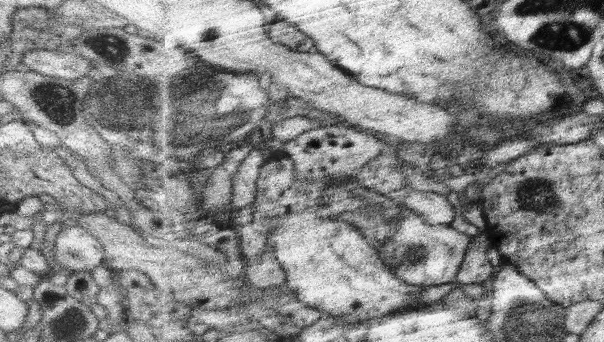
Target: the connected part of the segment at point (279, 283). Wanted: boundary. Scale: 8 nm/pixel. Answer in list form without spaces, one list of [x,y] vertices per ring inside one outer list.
[[[273,249],[267,250],[259,261],[250,263],[246,269],[246,276],[254,287],[280,288],[287,284],[287,270]]]

